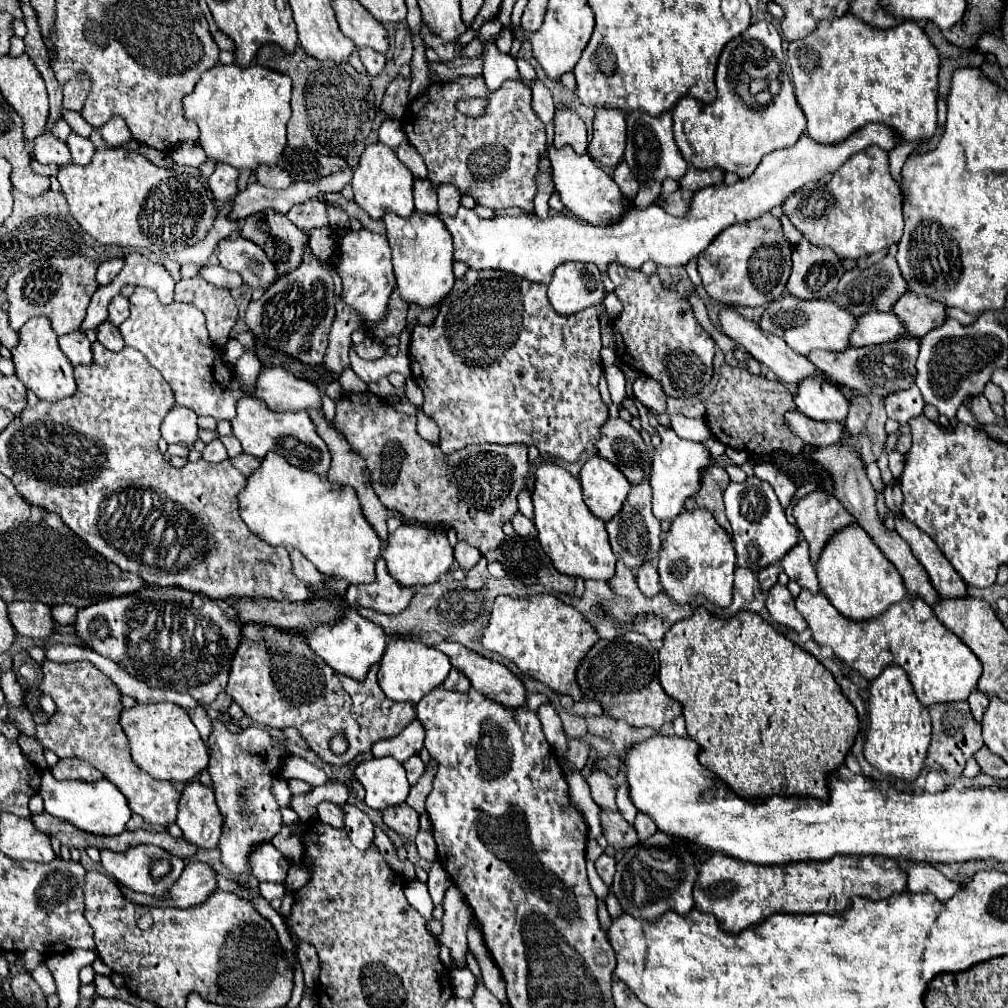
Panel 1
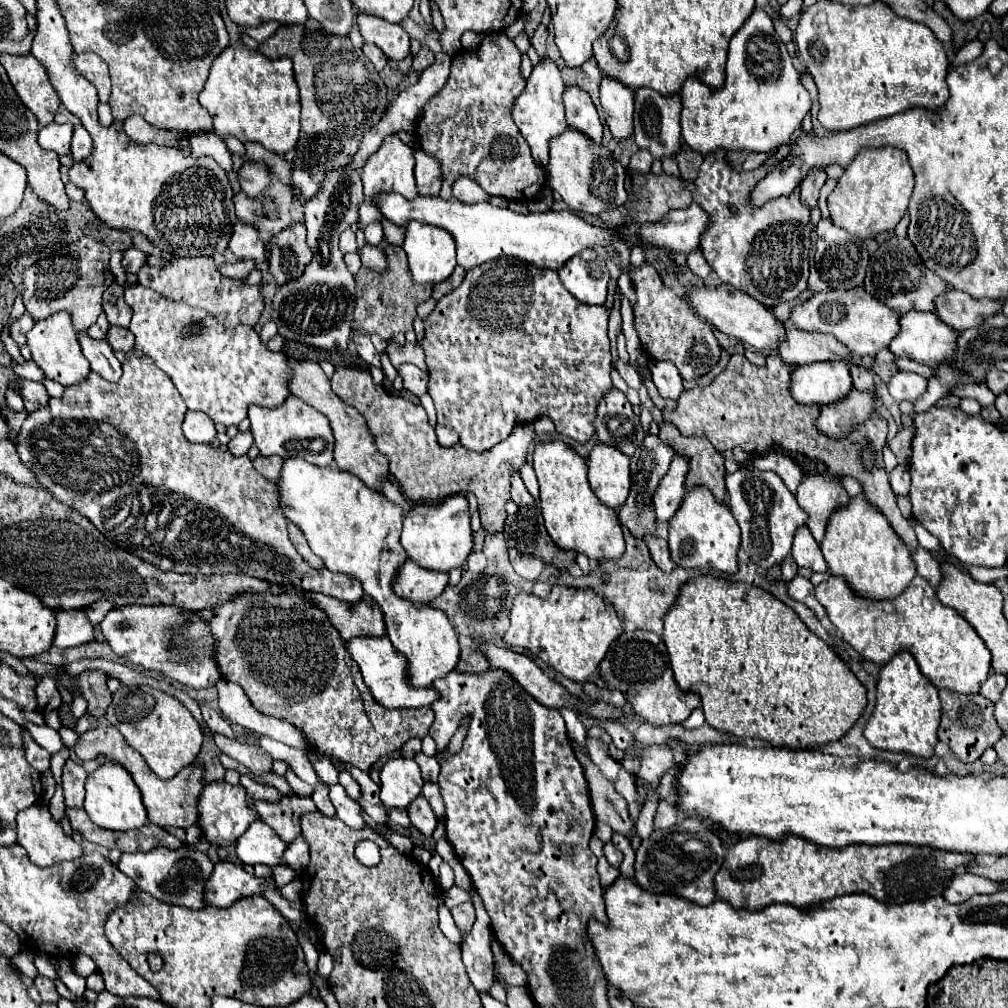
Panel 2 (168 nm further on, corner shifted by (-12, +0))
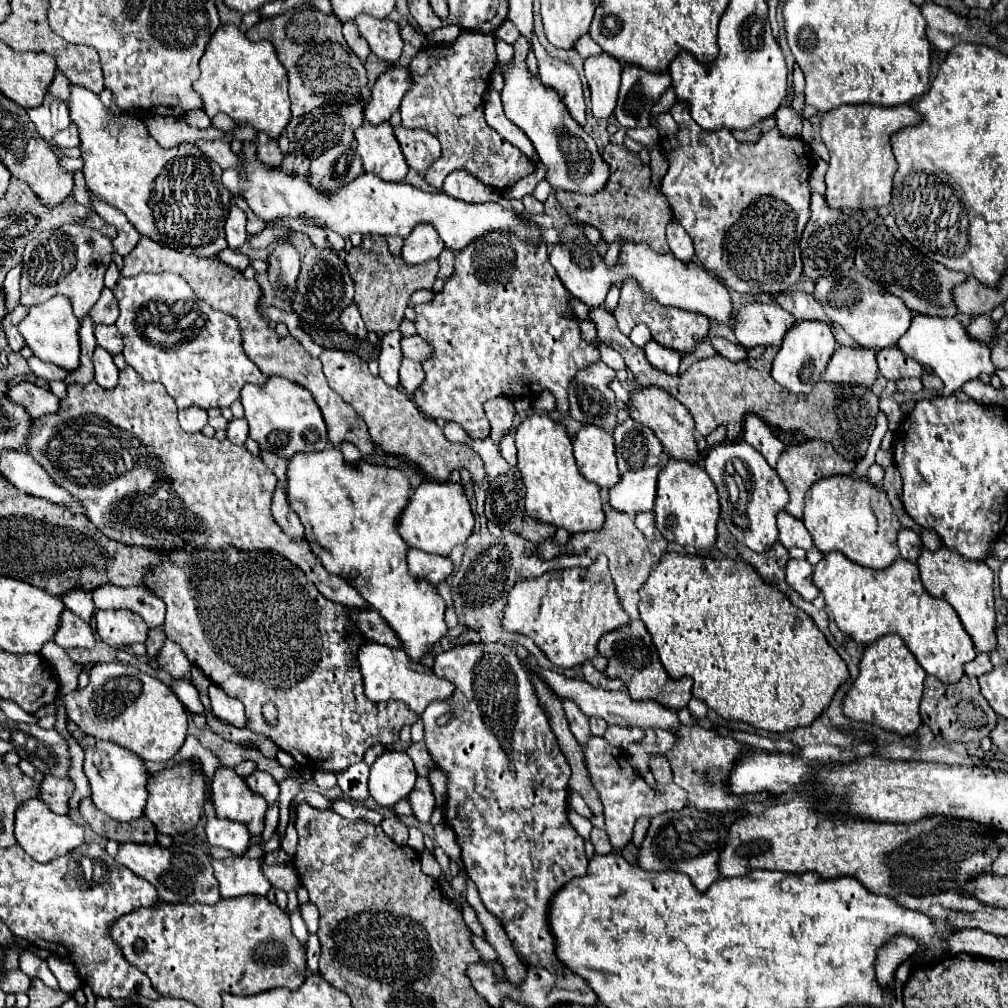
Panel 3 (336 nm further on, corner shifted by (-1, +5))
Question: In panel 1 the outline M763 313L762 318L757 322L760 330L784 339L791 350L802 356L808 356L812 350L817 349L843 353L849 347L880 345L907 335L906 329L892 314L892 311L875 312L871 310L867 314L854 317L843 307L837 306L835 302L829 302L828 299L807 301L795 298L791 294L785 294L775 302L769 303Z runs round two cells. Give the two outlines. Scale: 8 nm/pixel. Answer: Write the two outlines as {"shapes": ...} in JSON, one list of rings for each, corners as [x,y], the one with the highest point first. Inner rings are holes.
{"shapes":[[[[791,294],[782,295],[775,302],[769,303],[763,313],[757,322],[760,330],[784,339],[791,350],[802,356],[808,356],[812,350],[817,349],[843,353],[849,348],[849,337],[856,325],[856,317],[843,307],[837,306],[835,302],[829,302],[828,299],[807,301],[795,298]]],[[[892,311],[875,312],[856,317],[855,330],[849,337],[849,347],[864,347],[892,342],[907,335],[906,329]]]]}

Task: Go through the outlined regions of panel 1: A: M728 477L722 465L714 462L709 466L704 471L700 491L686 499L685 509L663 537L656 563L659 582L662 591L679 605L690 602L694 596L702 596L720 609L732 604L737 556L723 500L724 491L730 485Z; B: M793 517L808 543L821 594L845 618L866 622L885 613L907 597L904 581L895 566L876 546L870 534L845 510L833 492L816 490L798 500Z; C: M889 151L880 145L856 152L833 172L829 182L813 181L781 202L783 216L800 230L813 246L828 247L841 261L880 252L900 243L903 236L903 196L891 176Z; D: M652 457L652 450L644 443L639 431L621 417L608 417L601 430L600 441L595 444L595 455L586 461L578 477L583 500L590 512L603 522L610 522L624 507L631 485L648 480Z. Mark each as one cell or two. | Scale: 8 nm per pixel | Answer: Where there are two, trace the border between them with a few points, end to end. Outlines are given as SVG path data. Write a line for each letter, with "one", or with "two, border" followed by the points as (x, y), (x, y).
A: two, border (685, 510), (690, 511), (697, 507), (704, 508), (730, 537)
B: two, border (856, 525), (851, 524), (841, 528), (825, 544), (817, 562), (814, 564)
C: one
D: two, border (595, 455), (597, 454), (607, 459), (631, 484)

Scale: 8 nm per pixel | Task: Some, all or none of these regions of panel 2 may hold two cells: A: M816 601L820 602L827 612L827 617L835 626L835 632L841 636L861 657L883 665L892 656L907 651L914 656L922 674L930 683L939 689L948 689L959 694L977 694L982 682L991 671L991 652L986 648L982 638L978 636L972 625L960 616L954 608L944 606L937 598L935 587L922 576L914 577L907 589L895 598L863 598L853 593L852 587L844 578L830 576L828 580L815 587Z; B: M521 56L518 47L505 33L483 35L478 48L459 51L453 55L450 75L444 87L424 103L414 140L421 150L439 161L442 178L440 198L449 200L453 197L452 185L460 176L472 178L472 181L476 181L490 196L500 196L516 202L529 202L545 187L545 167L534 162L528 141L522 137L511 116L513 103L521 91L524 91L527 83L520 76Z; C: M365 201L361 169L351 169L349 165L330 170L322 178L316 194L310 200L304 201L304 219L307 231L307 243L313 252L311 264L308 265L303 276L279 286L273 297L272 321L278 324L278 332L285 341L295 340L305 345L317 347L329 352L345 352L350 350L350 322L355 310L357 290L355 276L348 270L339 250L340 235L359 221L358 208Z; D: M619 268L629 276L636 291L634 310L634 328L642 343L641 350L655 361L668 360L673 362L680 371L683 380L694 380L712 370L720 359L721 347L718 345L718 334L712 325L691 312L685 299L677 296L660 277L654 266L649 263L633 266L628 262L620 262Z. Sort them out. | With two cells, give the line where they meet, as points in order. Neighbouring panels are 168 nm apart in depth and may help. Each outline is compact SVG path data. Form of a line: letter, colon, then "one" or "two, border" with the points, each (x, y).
A: one
B: one
C: one
D: one

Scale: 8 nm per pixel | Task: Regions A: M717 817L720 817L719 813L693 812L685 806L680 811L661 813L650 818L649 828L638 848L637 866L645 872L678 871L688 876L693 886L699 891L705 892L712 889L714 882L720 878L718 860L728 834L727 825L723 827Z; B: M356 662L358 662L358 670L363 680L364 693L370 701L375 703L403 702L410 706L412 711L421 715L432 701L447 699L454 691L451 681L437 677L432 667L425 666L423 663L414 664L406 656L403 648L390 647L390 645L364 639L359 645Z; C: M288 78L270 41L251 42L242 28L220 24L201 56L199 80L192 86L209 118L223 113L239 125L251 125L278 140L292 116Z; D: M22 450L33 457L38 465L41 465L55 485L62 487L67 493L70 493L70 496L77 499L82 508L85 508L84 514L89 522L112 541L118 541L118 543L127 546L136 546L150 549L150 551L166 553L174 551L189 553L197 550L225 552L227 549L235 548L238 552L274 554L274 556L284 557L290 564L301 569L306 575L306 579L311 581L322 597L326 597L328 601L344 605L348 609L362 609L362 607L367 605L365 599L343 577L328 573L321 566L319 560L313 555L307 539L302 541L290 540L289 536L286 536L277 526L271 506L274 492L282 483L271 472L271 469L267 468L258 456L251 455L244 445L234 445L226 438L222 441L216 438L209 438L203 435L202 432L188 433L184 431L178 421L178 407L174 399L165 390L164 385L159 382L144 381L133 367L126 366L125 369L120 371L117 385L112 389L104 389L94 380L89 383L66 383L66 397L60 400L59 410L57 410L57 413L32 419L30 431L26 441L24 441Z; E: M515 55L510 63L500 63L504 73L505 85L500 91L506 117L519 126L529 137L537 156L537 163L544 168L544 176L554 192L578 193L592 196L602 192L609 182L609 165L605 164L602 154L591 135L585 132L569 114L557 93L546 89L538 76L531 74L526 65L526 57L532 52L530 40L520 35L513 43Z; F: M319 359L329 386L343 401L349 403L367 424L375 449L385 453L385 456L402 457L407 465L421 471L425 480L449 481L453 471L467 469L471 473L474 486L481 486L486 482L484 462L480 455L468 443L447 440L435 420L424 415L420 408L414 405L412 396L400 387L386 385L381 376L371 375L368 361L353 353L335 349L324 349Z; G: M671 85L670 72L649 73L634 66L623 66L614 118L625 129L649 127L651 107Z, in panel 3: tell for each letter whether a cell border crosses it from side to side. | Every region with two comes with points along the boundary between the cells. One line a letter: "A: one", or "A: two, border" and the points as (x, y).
A: one
B: one
C: one
D: one
E: one
F: one
G: one

